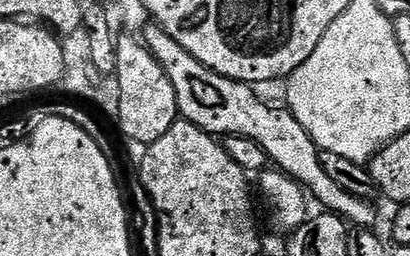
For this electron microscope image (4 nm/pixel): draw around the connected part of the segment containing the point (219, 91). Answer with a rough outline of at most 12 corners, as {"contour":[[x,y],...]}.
{"contour":[[150,24],[144,41],[178,113],[256,140],[309,197],[358,228],[378,214],[336,184],[289,109],[220,76]]}

